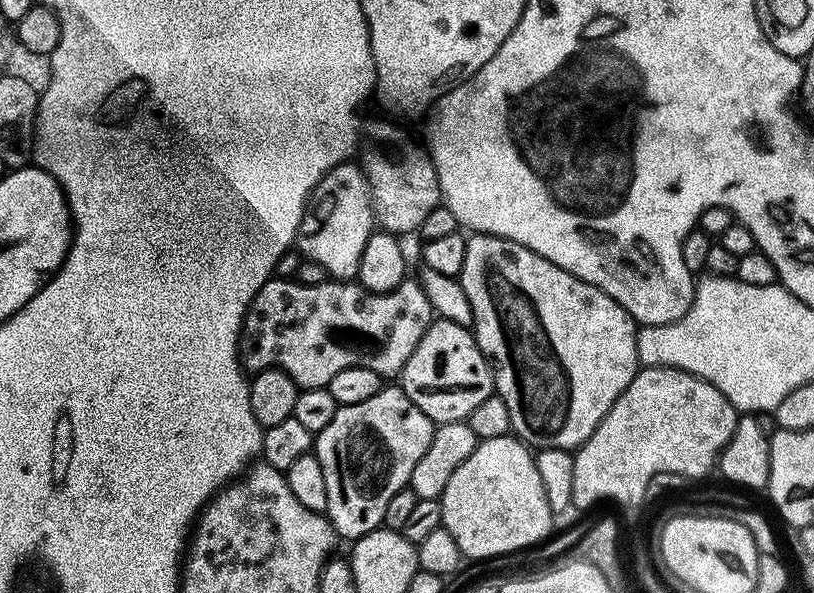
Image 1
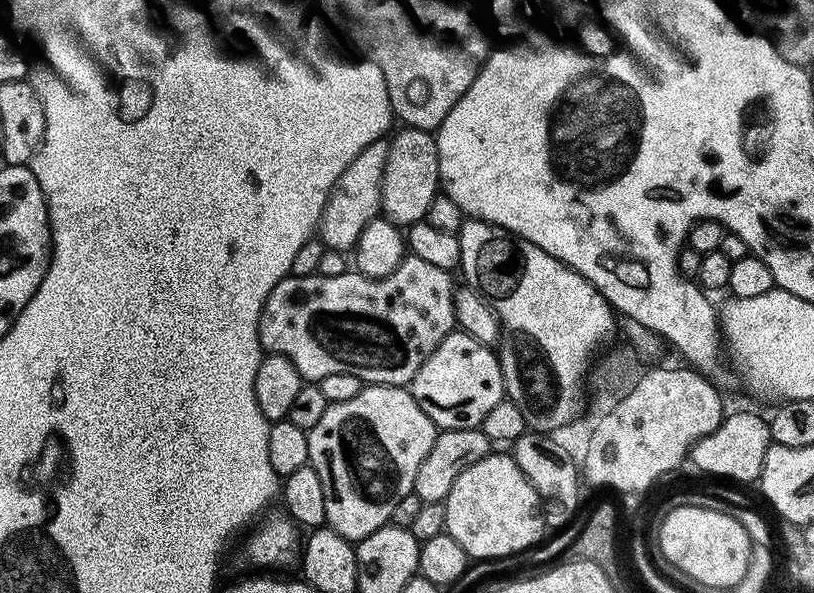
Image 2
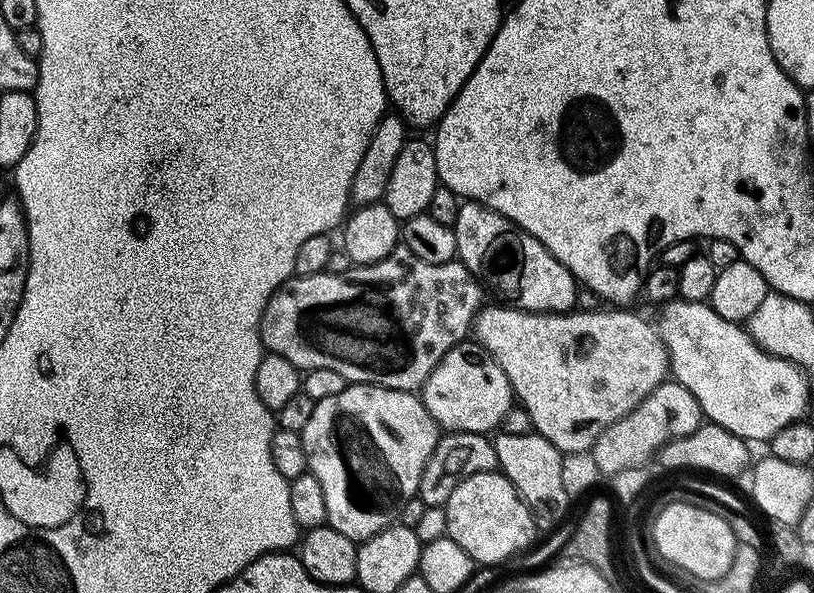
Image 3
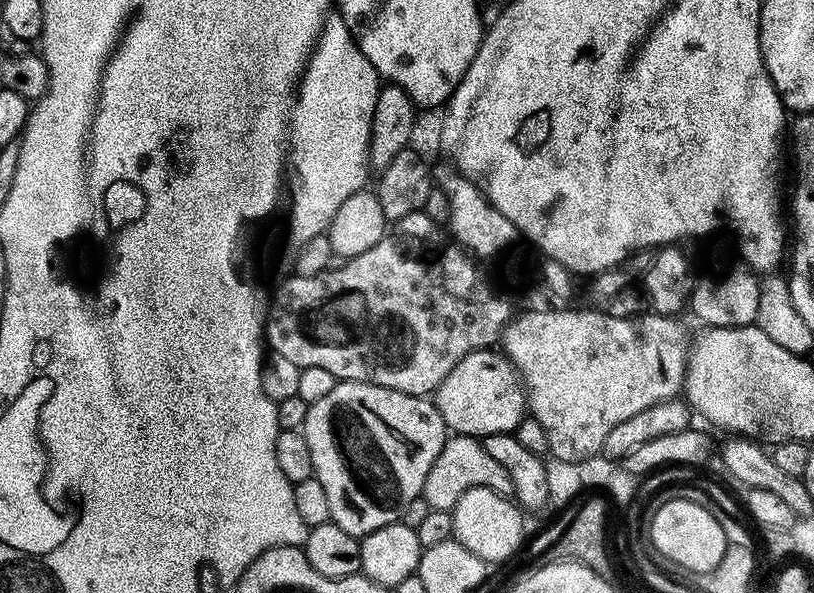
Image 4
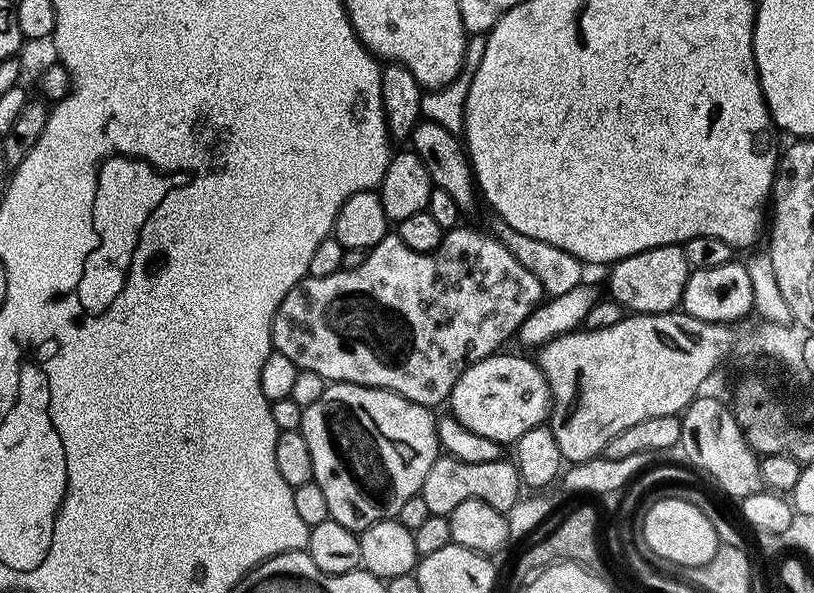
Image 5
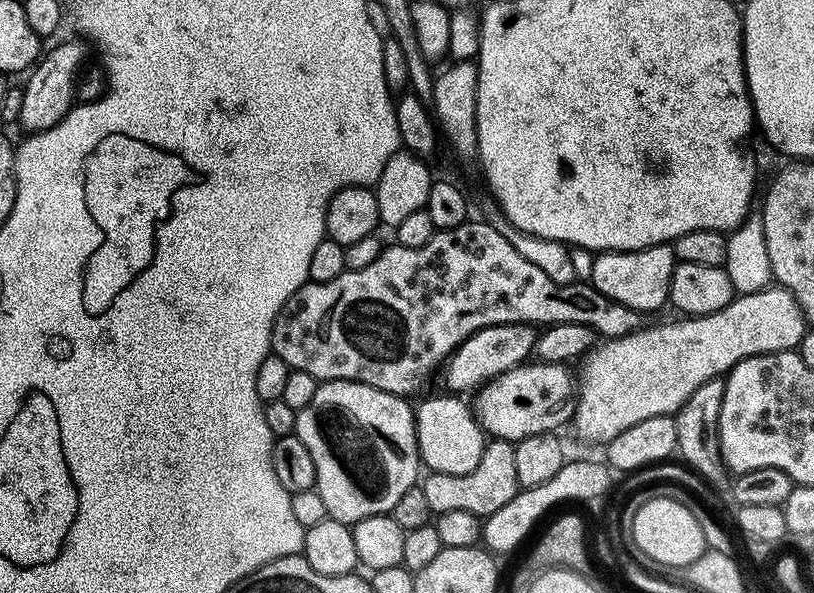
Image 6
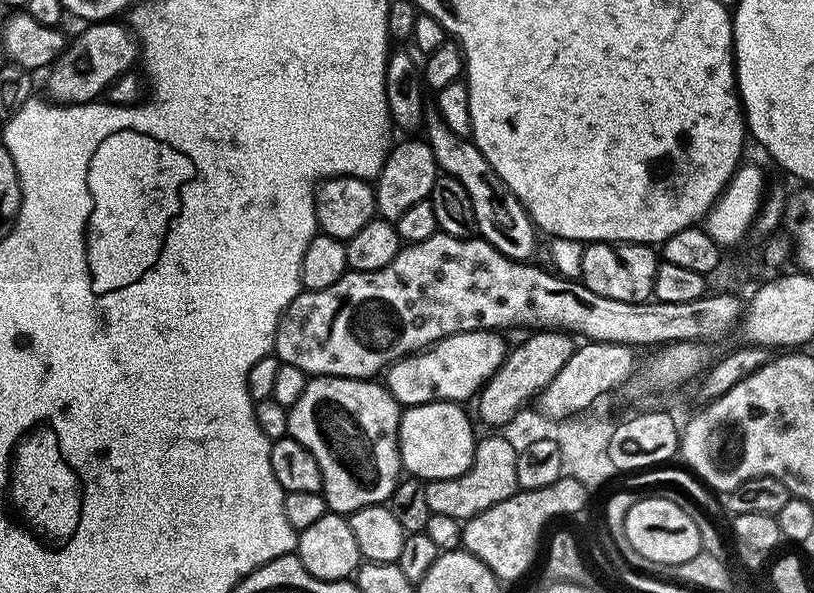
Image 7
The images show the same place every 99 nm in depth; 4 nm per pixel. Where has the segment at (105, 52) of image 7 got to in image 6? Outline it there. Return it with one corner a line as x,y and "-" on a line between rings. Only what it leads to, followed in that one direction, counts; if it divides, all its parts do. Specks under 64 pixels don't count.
80,40
78,42
64,42
48,51
37,61
37,64
27,75
27,82
23,83
22,105
19,110
19,118
16,121
17,127
21,127
26,134
35,134
52,129
70,112
76,100
76,79
83,69
82,62
86,56
87,45

